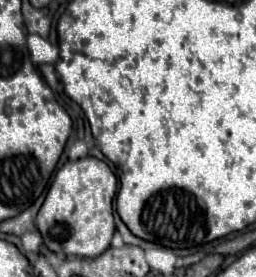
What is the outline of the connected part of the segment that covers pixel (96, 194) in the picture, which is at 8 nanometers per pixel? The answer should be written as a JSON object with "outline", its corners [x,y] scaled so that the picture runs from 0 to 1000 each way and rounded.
{"outline":[[[324,567],[301,581],[262,581],[223,610],[176,733],[145,776],[145,827],[168,877],[207,913],[309,921],[309,928],[387,928],[449,841],[441,805],[441,718],[457,697],[457,646],[426,596],[371,567]]]}

